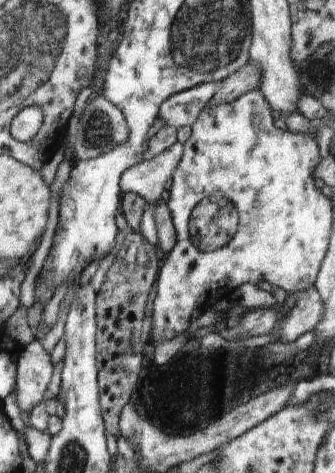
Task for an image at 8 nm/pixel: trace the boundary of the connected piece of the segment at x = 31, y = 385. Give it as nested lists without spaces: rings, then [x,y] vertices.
[[[33,340],[31,343],[23,347],[18,361],[16,363],[16,402],[21,411],[31,411],[31,408],[42,401],[43,393],[51,381],[53,373],[53,365],[50,361],[50,352],[42,345],[40,340]]]

